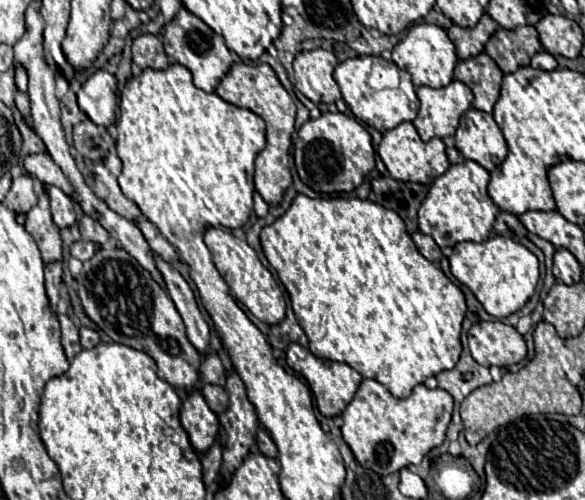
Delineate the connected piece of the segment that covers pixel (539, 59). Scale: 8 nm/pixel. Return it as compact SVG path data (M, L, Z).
M541 51L541 53L535 53L535 55L531 57L531 67L535 67L535 69L545 69L545 71L553 71L553 69L557 67L557 61L555 61L555 57L553 57L551 53Z

